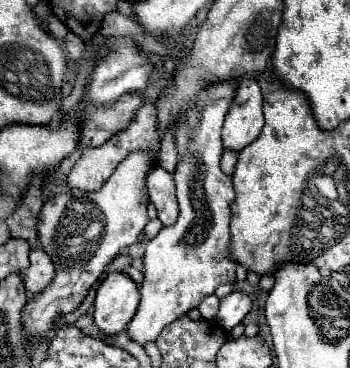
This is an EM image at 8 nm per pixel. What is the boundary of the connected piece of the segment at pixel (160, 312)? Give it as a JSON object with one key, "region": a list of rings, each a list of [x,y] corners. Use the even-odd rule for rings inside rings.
{"region":[[[233,81],[227,83],[209,83],[201,95],[199,101],[193,109],[187,109],[175,123],[175,147],[177,147],[177,169],[173,173],[175,187],[177,187],[177,201],[179,201],[179,219],[173,227],[163,227],[157,237],[153,237],[143,255],[143,283],[139,287],[141,291],[141,303],[131,319],[127,333],[133,341],[145,345],[147,341],[155,341],[163,327],[167,323],[173,323],[175,319],[187,315],[191,309],[199,307],[199,303],[207,297],[213,295],[215,289],[221,283],[233,283],[235,279],[235,267],[237,263],[229,259],[229,219],[231,219],[231,201],[235,199],[233,195],[233,183],[229,175],[223,175],[219,169],[221,153],[223,153],[223,143],[221,143],[221,127],[225,121],[225,115],[231,107],[231,101],[235,97],[237,85]]]}

